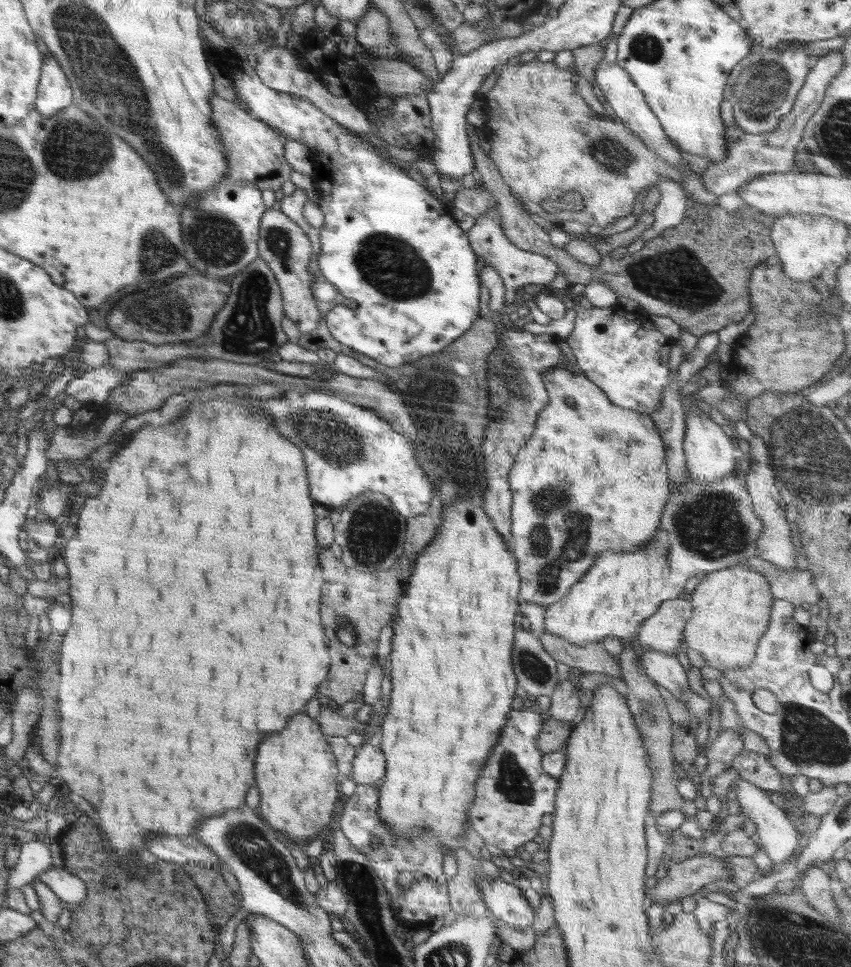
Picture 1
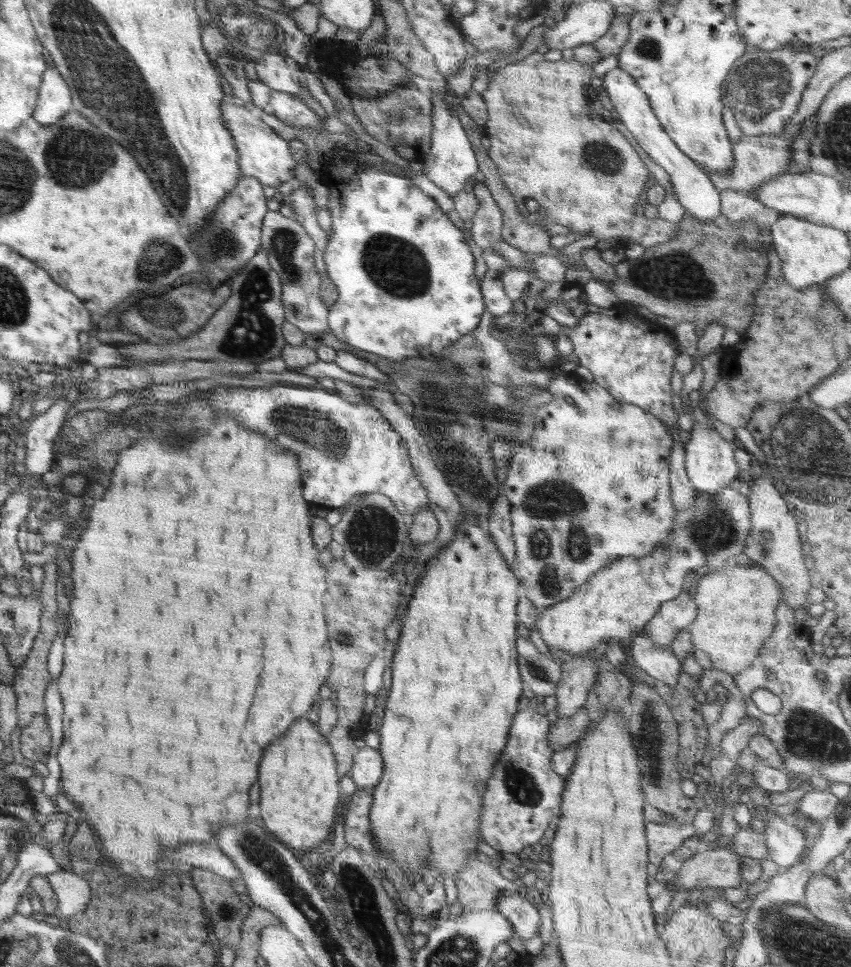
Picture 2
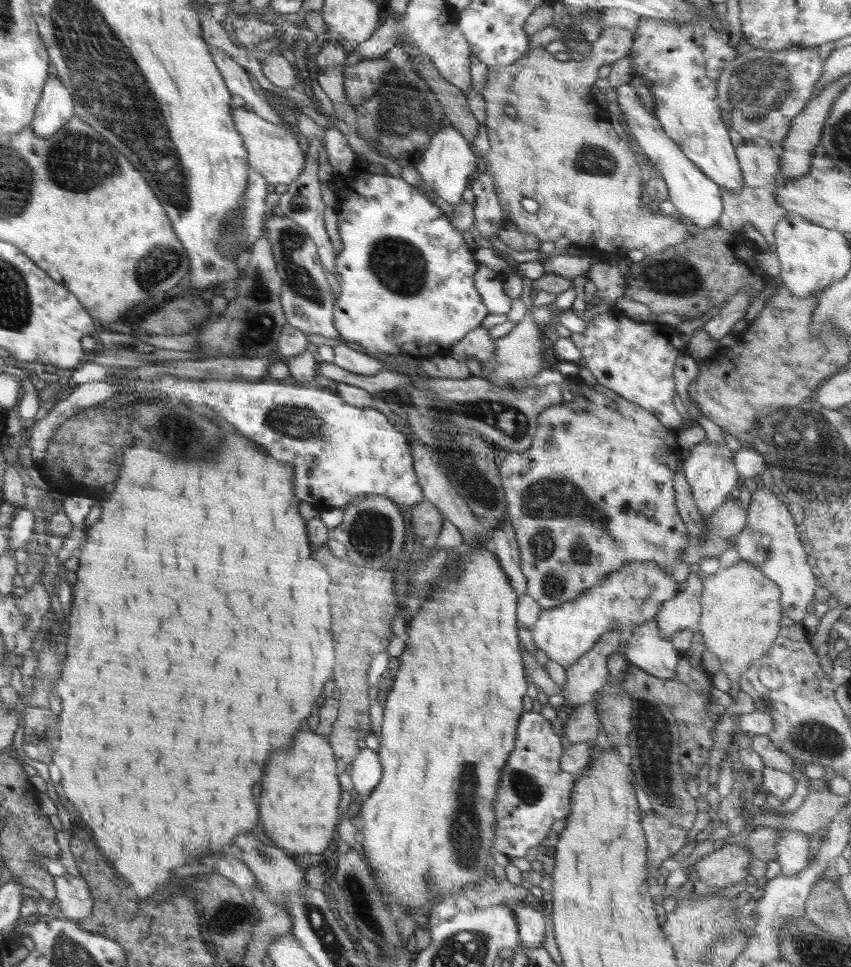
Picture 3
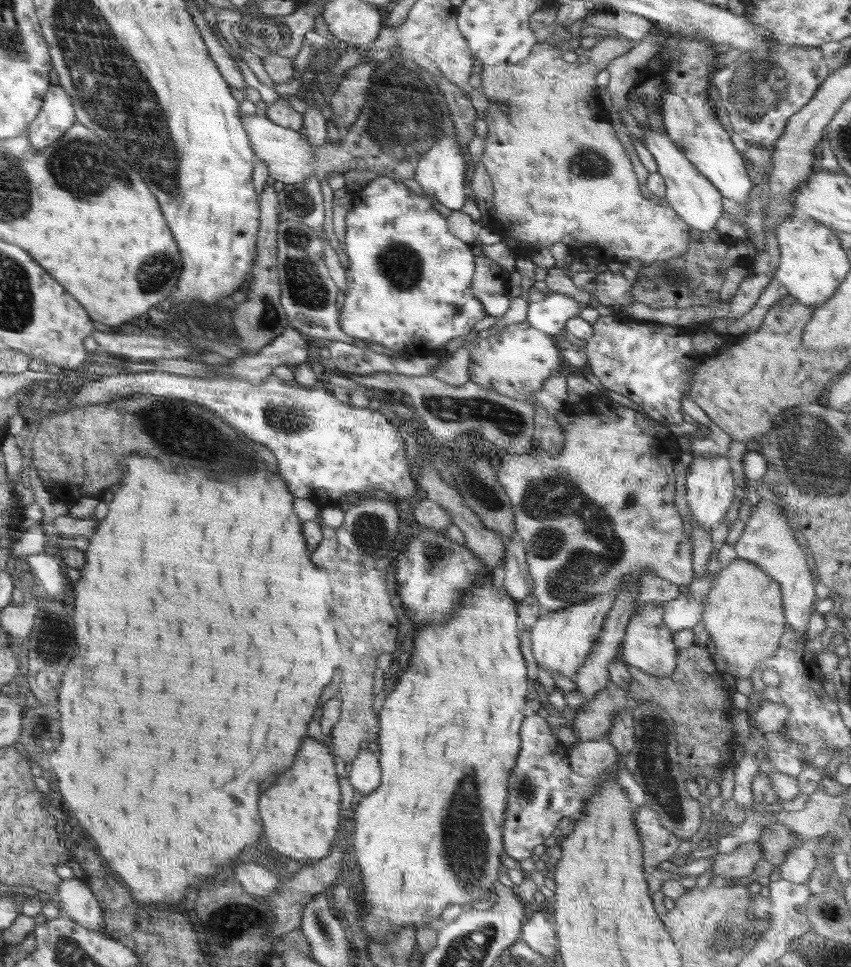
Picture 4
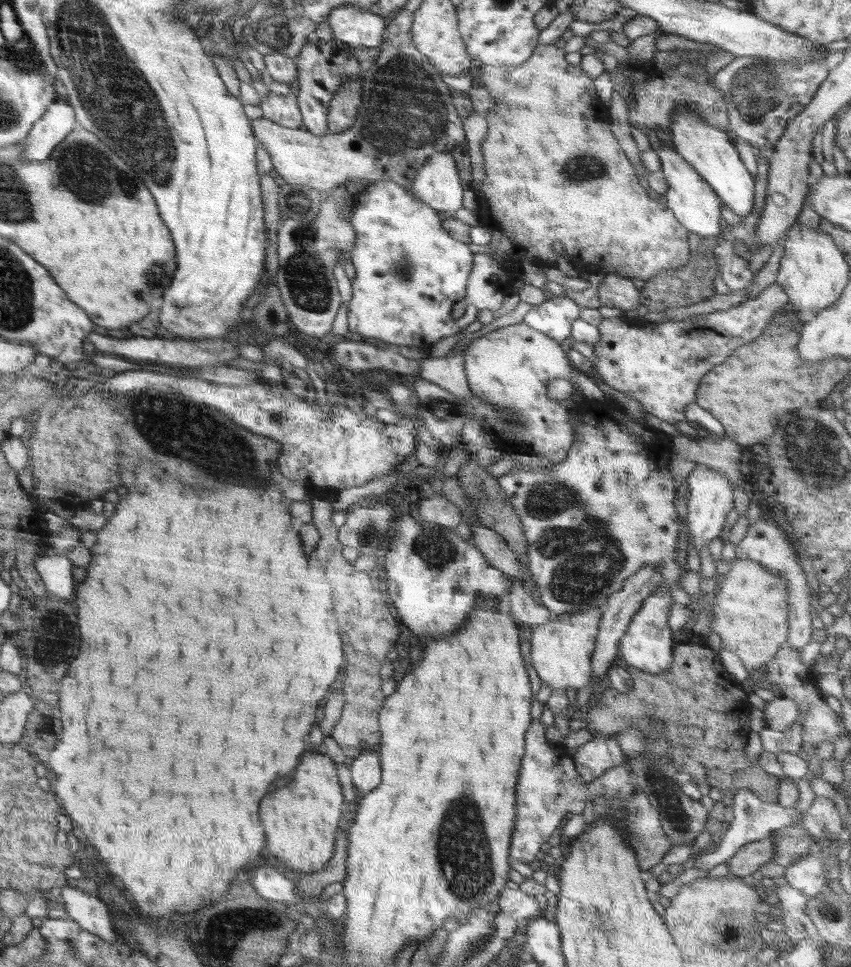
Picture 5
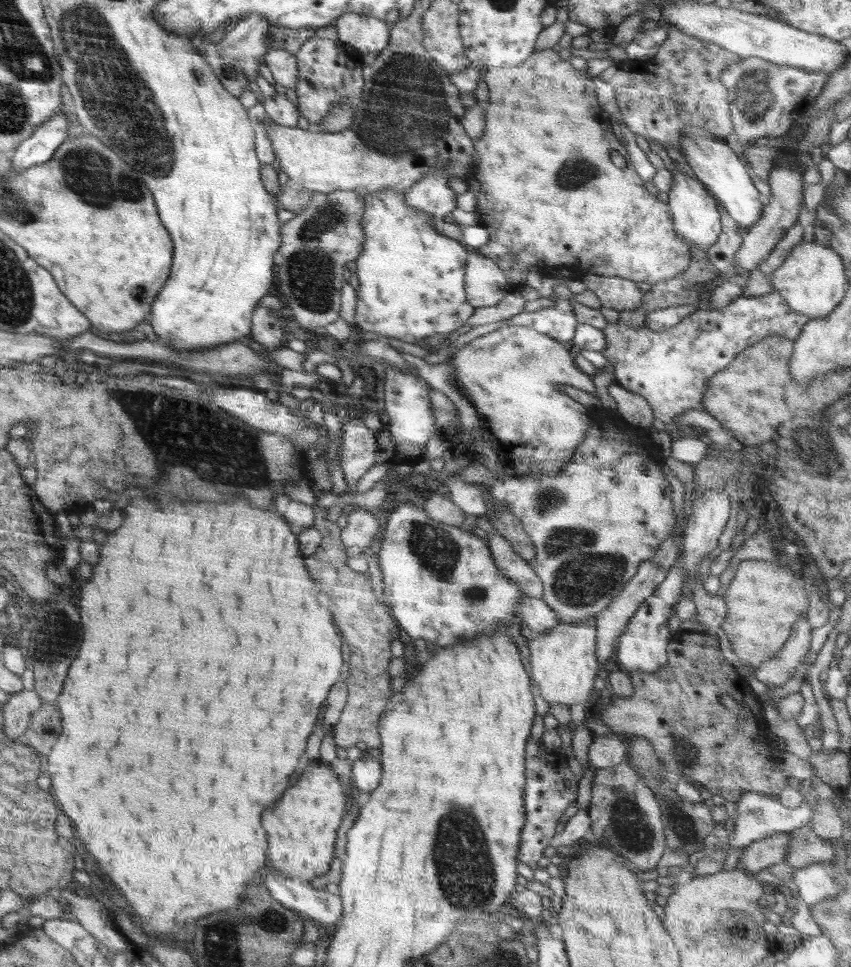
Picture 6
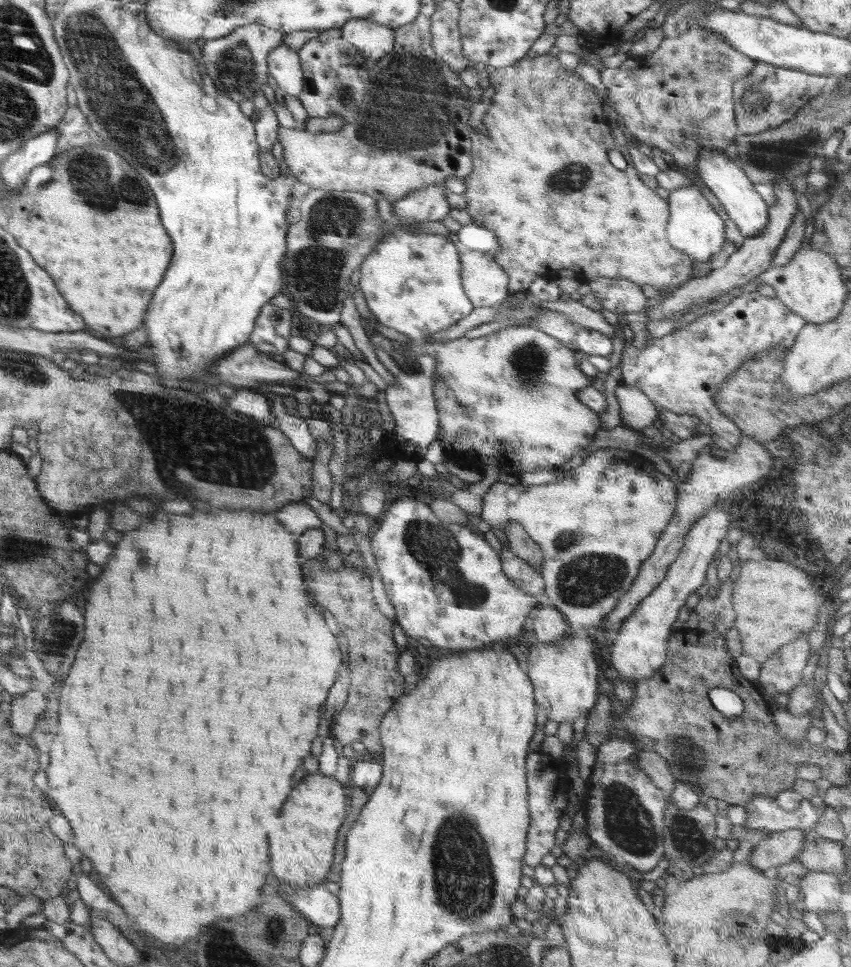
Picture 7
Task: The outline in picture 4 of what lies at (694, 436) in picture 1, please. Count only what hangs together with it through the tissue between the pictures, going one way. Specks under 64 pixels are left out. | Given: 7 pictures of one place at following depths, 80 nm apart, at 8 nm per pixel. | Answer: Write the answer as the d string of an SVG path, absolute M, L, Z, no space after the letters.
M724 455L715 459L704 457L693 457L693 460L686 473L687 504L695 521L710 534L711 531L721 522L729 509L730 502L734 495L734 478L730 469L730 463Z

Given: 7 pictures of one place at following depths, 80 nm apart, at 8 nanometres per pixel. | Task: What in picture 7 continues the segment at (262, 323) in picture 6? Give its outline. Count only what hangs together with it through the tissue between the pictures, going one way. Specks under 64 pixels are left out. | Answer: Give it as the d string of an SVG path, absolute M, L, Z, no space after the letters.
M271 303L262 306L248 340L258 354L276 360L283 358L289 349L292 313L292 309L279 308Z

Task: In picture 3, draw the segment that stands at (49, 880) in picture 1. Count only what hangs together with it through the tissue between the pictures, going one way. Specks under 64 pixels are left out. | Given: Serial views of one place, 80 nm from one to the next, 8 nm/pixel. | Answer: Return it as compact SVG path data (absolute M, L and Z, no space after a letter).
M67 872L62 876L55 876L55 893L57 898L54 908L58 916L75 921L90 916L94 898L83 876Z

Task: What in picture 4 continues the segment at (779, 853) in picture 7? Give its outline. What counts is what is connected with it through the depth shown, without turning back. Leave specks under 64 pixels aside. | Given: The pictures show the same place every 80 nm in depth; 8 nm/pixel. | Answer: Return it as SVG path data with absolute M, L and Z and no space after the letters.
M754 841L739 844L736 850L730 854L722 854L716 858L716 862L710 865L710 872L714 876L726 876L734 878L735 881L742 881L743 877L751 877L755 865L764 858L764 851Z

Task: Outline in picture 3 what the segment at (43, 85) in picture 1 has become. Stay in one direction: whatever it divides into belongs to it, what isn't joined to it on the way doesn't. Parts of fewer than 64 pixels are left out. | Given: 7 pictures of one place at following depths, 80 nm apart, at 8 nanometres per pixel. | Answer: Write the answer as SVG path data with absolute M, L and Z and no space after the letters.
M52 75L43 88L42 100L35 112L35 122L31 126L40 140L46 140L70 122L74 116L73 100L70 92L59 78Z

